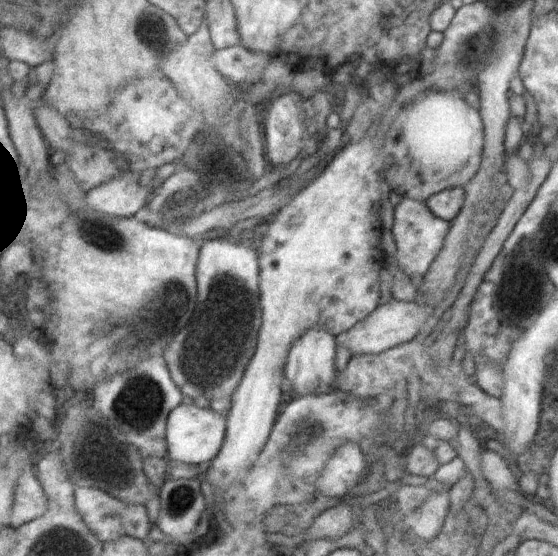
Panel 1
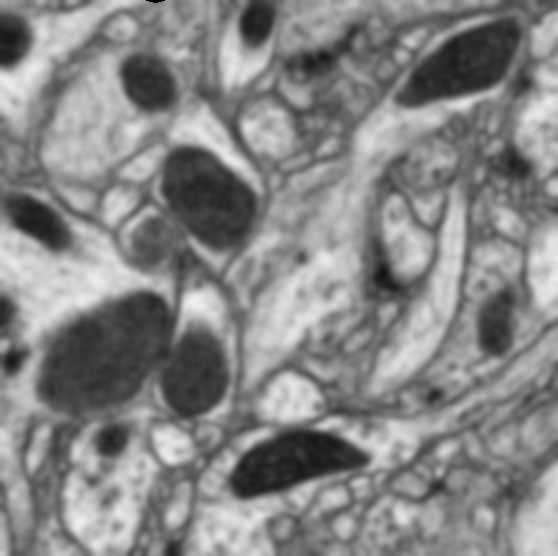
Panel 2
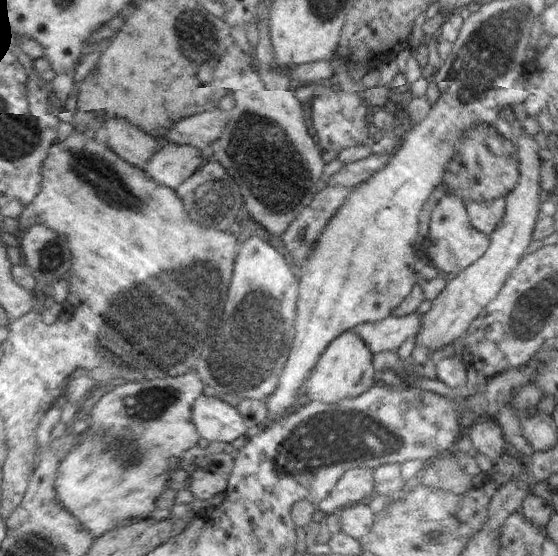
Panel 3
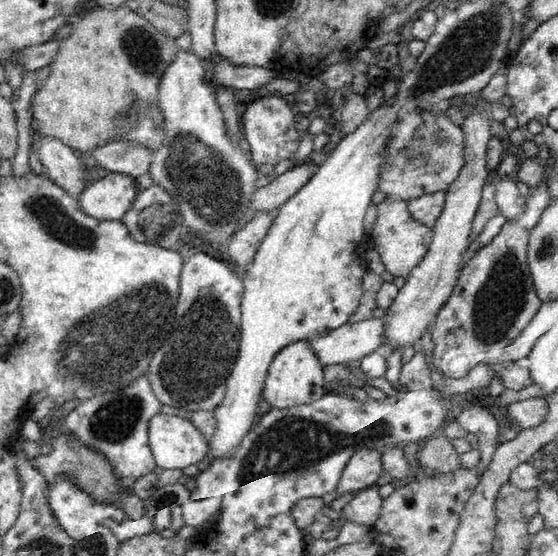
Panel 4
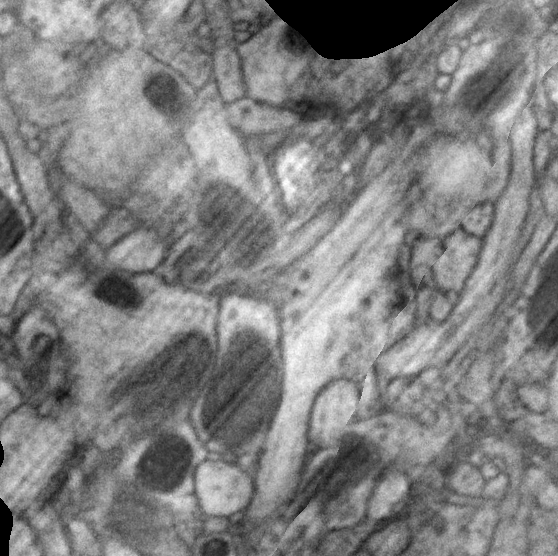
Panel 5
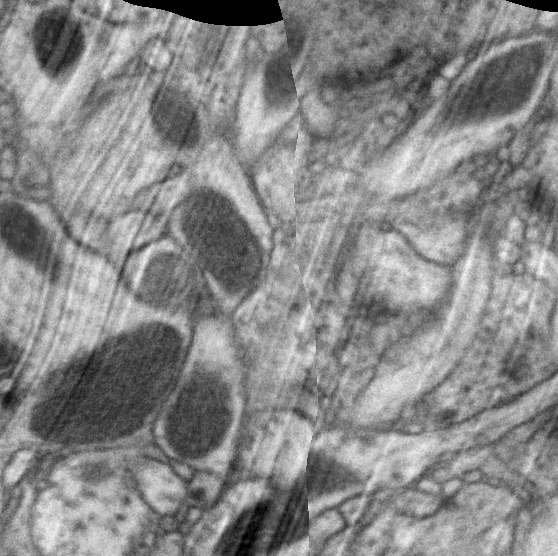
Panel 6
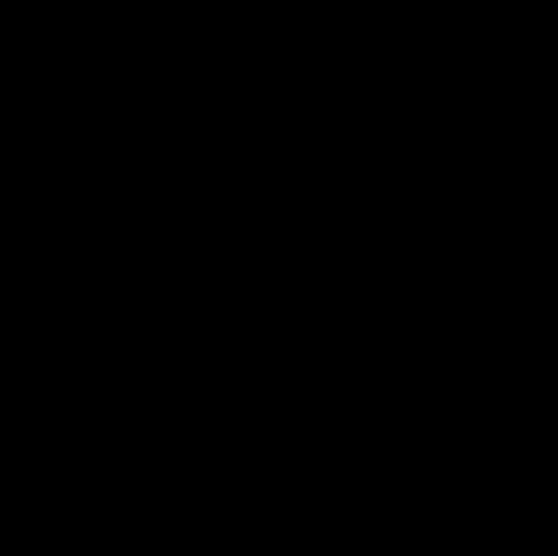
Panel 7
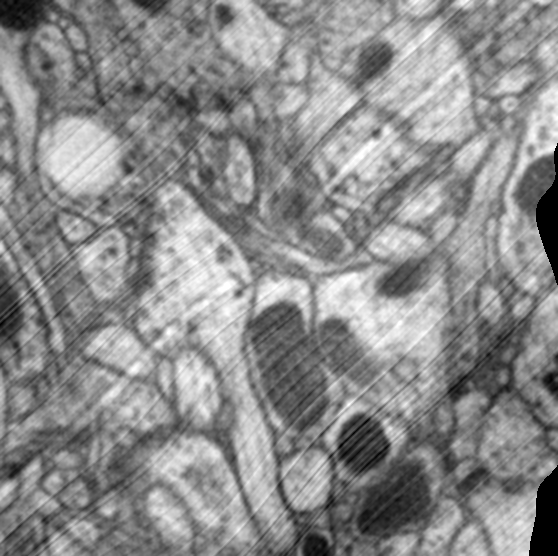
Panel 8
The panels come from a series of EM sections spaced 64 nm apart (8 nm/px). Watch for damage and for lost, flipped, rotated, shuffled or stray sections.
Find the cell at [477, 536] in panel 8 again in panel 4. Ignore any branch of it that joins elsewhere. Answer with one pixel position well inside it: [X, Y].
[96, 305]

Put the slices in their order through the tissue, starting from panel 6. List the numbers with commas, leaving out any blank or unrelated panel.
6, 2, 3, 4, 5, 1, 8

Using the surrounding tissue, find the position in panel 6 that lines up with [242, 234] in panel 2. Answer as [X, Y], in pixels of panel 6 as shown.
[251, 278]

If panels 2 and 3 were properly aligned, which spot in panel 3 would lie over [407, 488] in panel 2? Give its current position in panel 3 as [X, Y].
[446, 479]

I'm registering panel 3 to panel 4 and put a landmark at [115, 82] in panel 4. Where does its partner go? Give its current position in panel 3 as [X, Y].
[162, 61]

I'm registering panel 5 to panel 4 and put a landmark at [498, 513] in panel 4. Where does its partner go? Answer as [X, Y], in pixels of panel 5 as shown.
[528, 535]

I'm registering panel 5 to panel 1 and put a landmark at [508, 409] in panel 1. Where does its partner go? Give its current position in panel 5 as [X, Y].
[550, 423]

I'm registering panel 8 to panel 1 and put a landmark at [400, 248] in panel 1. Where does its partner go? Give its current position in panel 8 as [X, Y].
[119, 274]

